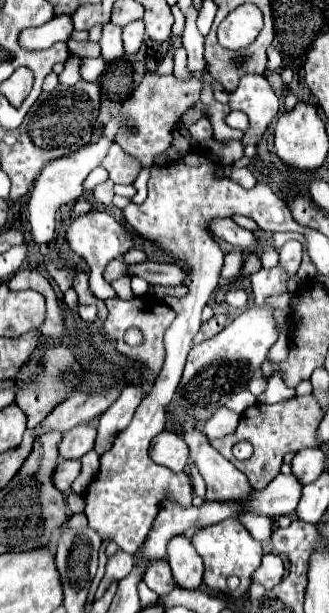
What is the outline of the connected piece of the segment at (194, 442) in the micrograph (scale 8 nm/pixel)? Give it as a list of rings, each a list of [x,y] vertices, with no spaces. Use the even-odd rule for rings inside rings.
[[[183,421],[183,437],[191,449],[191,457],[197,463],[201,477],[207,483],[207,501],[245,501],[253,493],[245,473],[235,469],[219,451],[215,451],[201,429]]]

